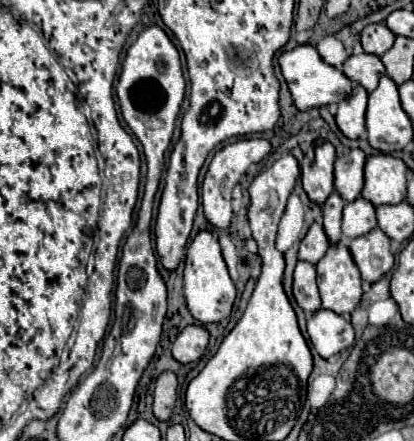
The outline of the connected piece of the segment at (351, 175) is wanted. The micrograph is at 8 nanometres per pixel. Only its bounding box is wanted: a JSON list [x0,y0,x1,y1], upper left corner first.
[335,148,365,202]

